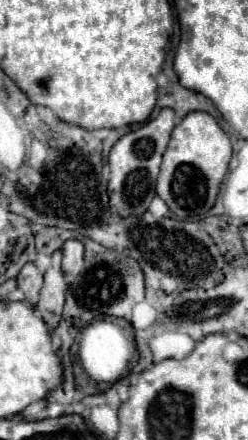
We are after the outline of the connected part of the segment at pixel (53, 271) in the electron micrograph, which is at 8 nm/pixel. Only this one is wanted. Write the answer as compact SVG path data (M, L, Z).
M55 251L51 255L51 265L45 271L45 281L41 287L41 299L37 303L39 315L53 329L59 325L61 311L65 305L65 295L67 295L67 283L65 283L65 277L61 273L61 251Z

